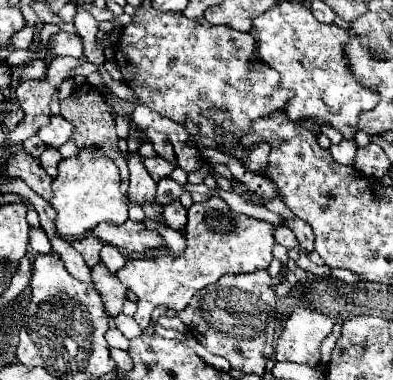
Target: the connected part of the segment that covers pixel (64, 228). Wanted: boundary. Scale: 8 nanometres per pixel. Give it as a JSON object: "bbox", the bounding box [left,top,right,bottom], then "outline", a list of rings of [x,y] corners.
{"bbox":[51,151,129,237],"outline":[[[79,151],[77,157],[69,157],[59,163],[59,175],[53,181],[51,205],[57,211],[57,235],[77,237],[87,231],[93,231],[103,221],[111,221],[115,225],[125,223],[129,199],[125,199],[121,193],[121,177],[109,157],[99,155],[97,151]]]}

